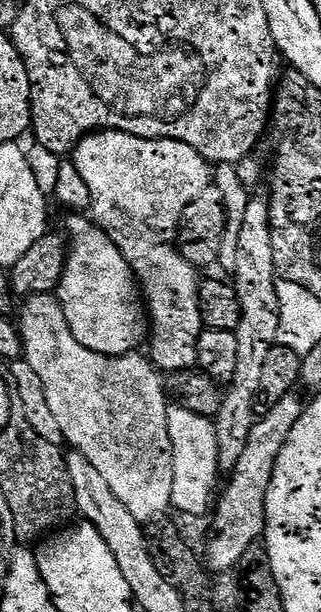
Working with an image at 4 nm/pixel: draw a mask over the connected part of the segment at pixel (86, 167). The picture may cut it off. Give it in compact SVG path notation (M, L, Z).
M113 129L92 131L89 135L81 136L72 148L72 162L90 194L89 214L102 228L102 232L113 241L116 249L120 249L124 261L138 280L140 294L148 312L150 362L162 373L191 370L198 360L198 338L204 330L202 308L198 302L199 268L180 253L172 242L172 236L180 226L184 208L193 199L200 198L211 186L211 164L206 162L203 155L196 153L192 145L184 145L175 139L145 139Z

